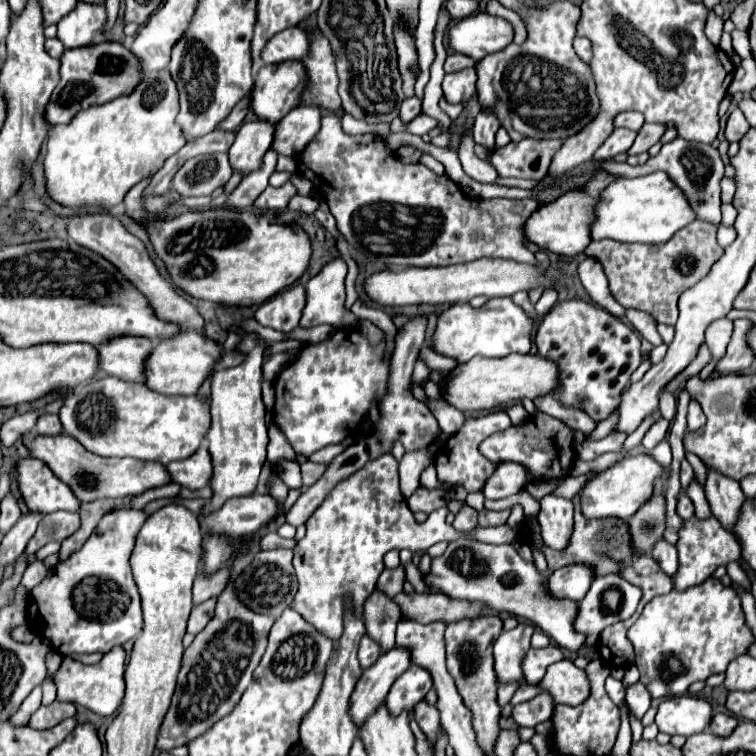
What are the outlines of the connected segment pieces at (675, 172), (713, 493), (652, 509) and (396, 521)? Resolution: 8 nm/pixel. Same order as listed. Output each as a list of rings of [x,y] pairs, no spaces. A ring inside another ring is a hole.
[[[676,138],[670,144],[664,144],[662,150],[642,166],[630,166],[626,162],[606,160],[600,164],[600,168],[596,172],[608,172],[614,178],[634,178],[634,176],[644,176],[644,174],[658,172],[658,170],[666,172],[670,176],[670,180],[676,186],[680,186],[688,204],[696,212],[696,220],[720,224],[720,180],[724,176],[724,162],[720,160],[718,150],[712,148],[710,144],[698,144],[698,142],[688,142],[688,140]]]
[[[708,470],[708,480],[706,480],[704,492],[710,502],[712,514],[718,518],[722,528],[728,530],[730,534],[734,534],[734,538],[736,538],[736,532],[732,532],[732,524],[736,522],[736,516],[740,514],[740,508],[746,500],[740,484],[714,470]]]
[[[656,480],[656,496],[636,512],[636,516],[630,516],[626,520],[630,532],[632,532],[632,550],[634,552],[652,552],[652,544],[656,540],[662,540],[664,528],[666,528],[666,500],[664,500],[664,484]]]
[[[384,454],[368,462],[360,472],[342,480],[308,518],[306,536],[294,548],[298,592],[292,608],[314,628],[332,640],[338,640],[344,620],[344,594],[352,596],[354,612],[362,616],[362,604],[376,588],[376,580],[384,570],[382,558],[388,550],[428,550],[436,542],[454,542],[458,538],[474,538],[494,544],[512,542],[516,538],[516,530],[506,524],[496,528],[478,526],[472,532],[456,532],[456,528],[446,524],[446,514],[448,508],[442,506],[428,514],[424,524],[418,524],[400,492],[398,462],[394,456]]]

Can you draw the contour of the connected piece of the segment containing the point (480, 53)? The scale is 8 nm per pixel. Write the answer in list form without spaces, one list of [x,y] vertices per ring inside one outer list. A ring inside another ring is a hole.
[[[478,12],[450,28],[450,48],[454,52],[482,60],[486,54],[504,50],[514,38],[514,28],[508,20]]]

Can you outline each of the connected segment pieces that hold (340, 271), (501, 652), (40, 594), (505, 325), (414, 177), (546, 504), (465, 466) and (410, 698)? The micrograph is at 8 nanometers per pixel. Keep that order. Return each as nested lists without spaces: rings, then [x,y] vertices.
[[[334,258],[320,274],[312,276],[306,284],[308,302],[300,320],[300,326],[310,328],[318,324],[330,324],[340,326],[340,320],[348,320],[348,326],[356,326],[358,318],[344,310],[346,290],[344,290],[344,278],[346,278],[348,266],[342,258]]]
[[[520,622],[512,630],[502,630],[494,642],[494,670],[500,682],[518,680],[524,684],[522,674],[522,658],[530,648],[530,636],[534,628],[530,624]]]
[[[120,510],[106,514],[86,544],[74,552],[66,562],[54,566],[48,576],[30,592],[28,614],[32,620],[32,606],[34,618],[42,628],[42,636],[46,636],[54,650],[60,654],[92,654],[102,652],[106,654],[114,646],[122,646],[128,640],[136,638],[142,630],[142,608],[140,608],[140,594],[130,570],[130,554],[136,544],[138,530],[144,524],[148,514],[144,510]]]
[[[492,298],[480,308],[472,308],[470,304],[454,304],[448,310],[444,310],[438,318],[440,322],[436,324],[432,346],[438,354],[458,360],[458,364],[464,364],[474,356],[504,358],[508,354],[530,352],[534,324],[532,318],[522,308],[514,306],[512,298]]]
[[[326,114],[322,118],[322,128],[318,136],[298,156],[298,172],[306,176],[310,182],[314,182],[318,194],[322,194],[328,200],[330,212],[334,214],[338,230],[342,232],[346,242],[350,246],[358,246],[356,250],[370,262],[382,262],[386,266],[394,264],[402,268],[452,266],[478,258],[506,258],[526,264],[538,264],[534,254],[524,246],[524,236],[522,236],[522,226],[526,218],[540,206],[536,200],[532,198],[472,200],[448,176],[438,176],[424,164],[404,166],[396,162],[394,152],[388,154],[380,138],[374,138],[370,134],[366,136],[344,134],[340,118],[336,114]]]
[[[544,496],[540,500],[540,536],[548,548],[564,550],[574,528],[574,506],[570,500],[558,496]]]
[[[504,410],[486,414],[486,416],[480,416],[480,418],[468,418],[462,424],[462,428],[444,442],[444,446],[440,448],[440,452],[434,458],[434,464],[436,464],[436,470],[438,470],[438,480],[446,482],[448,486],[462,484],[466,488],[466,492],[480,492],[484,488],[486,478],[496,470],[496,464],[492,464],[490,460],[486,460],[480,454],[478,444],[484,438],[488,438],[490,434],[506,430],[508,426],[510,426],[510,418],[508,418],[508,414]]]
[[[412,664],[390,688],[390,694],[386,698],[390,714],[400,714],[402,710],[412,712],[414,706],[426,696],[430,688],[432,688],[430,672]]]

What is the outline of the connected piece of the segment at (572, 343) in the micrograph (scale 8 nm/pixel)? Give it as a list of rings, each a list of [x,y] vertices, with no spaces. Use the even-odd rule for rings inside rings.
[[[578,298],[562,300],[550,312],[546,312],[542,316],[542,322],[538,324],[534,342],[538,348],[538,356],[554,360],[554,364],[558,366],[558,386],[552,390],[554,398],[558,398],[558,402],[566,408],[586,412],[594,422],[606,420],[616,410],[616,404],[620,404],[620,396],[626,388],[626,382],[630,382],[632,372],[642,362],[640,336],[636,334],[636,330],[632,330],[626,322],[614,318],[606,310]]]

